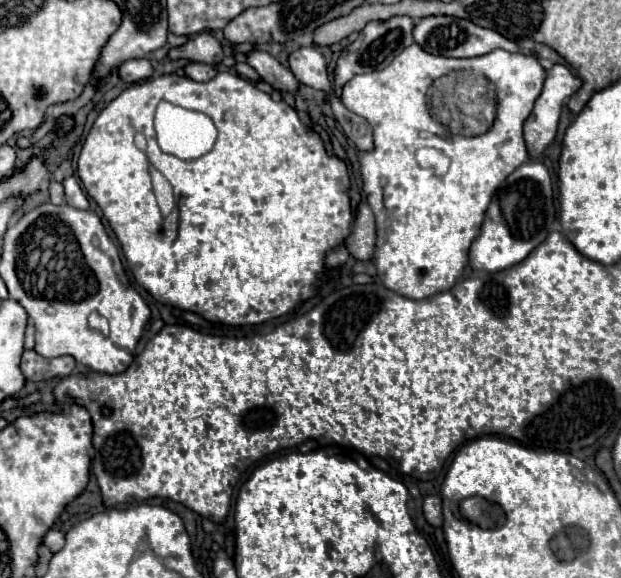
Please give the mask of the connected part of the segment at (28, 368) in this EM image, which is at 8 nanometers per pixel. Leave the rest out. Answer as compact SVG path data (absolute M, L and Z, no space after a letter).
M25 350L21 356L21 372L27 380L39 382L55 376L69 376L75 368L75 360L71 356L61 358L43 358L35 350Z

